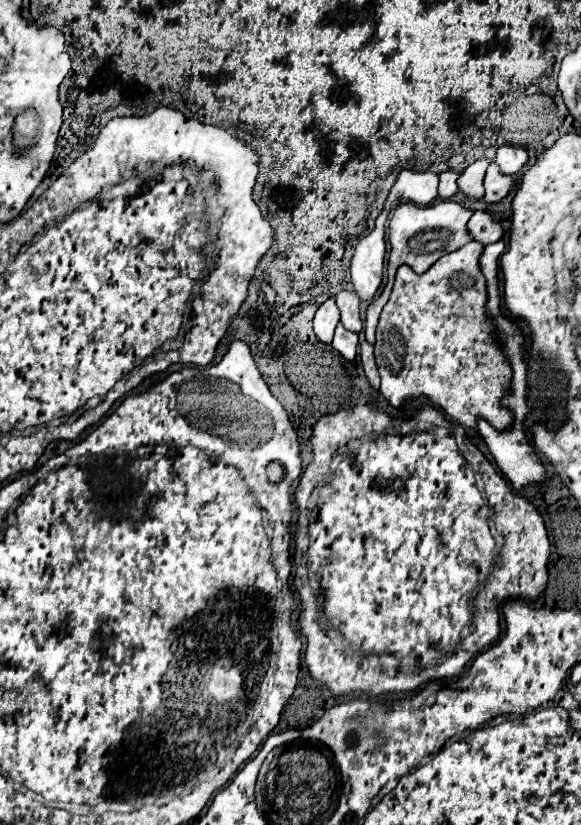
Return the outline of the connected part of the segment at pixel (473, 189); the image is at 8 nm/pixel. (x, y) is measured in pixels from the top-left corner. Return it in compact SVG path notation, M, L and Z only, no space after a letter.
M480 158L462 172L460 192L464 192L466 198L482 198L484 196L484 174L490 164L492 164L490 160Z

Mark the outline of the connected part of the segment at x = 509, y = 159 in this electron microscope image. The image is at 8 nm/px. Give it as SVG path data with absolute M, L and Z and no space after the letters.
M504 144L498 148L496 160L494 160L502 172L506 174L518 174L526 162L528 162L528 152L522 146L512 146L512 144Z

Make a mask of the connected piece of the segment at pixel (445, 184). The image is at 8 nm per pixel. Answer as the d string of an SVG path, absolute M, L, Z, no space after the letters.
M448 170L448 172L440 174L440 188L438 188L440 198L448 200L458 192L458 176L460 176L460 172L456 172L456 170Z

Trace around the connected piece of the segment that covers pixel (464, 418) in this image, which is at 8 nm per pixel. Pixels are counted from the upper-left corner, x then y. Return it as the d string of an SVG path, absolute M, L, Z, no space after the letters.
M472 240L462 250L452 252L450 256L442 256L442 260L438 260L438 264L434 264L424 274L416 274L410 266L400 266L396 272L392 296L384 306L382 318L378 322L374 356L382 378L380 392L390 402L390 406L406 408L412 400L424 398L430 404L442 408L446 416L460 422L465 428L477 430L477 419L484 418L490 422L490 426L502 432L514 422L510 410L500 406L512 380L512 368L508 356L500 348L500 332L486 312L486 278L478 262L482 250L484 246Z

